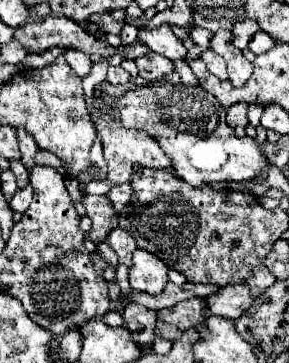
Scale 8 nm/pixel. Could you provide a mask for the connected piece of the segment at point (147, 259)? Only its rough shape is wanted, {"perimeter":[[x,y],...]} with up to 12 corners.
{"perimeter":[[135,250],[129,282],[133,290],[159,294],[169,266],[147,250]]}

